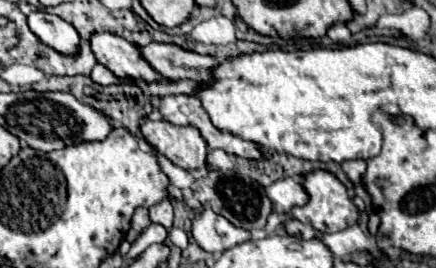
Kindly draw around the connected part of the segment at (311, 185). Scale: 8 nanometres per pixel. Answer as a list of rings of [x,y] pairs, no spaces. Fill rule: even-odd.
[[[312,170],[312,172],[302,176],[302,186],[308,192],[310,200],[304,206],[290,208],[290,214],[296,220],[300,220],[304,224],[310,224],[312,228],[316,228],[320,232],[340,232],[340,230],[344,230],[348,226],[354,226],[358,222],[358,208],[348,198],[344,184],[332,172]]]

